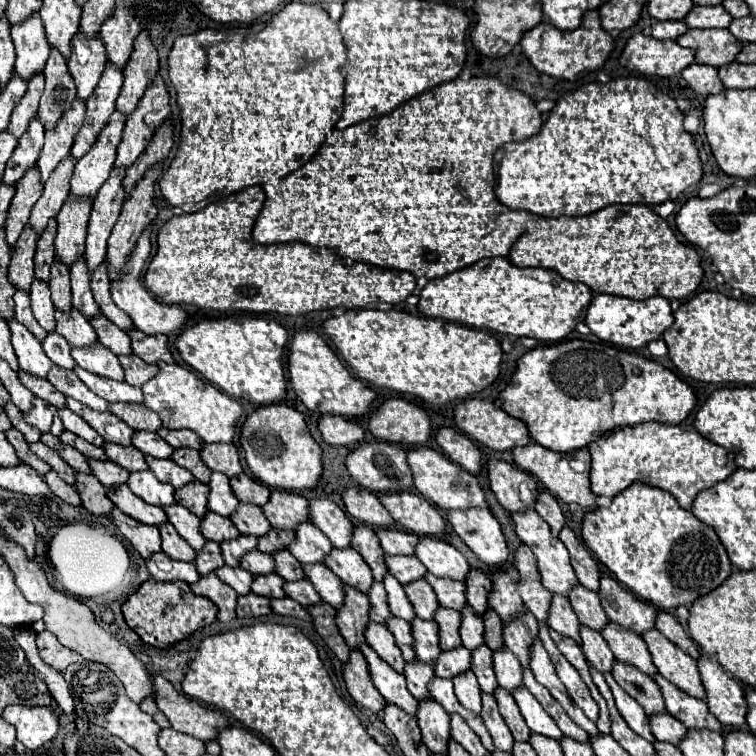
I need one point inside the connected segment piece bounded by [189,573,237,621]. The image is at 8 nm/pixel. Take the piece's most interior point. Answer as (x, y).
(210, 586)

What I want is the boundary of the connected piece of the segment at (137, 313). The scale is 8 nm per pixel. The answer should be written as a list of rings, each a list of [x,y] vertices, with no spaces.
[[[151,225],[141,233],[141,237],[137,239],[135,247],[133,247],[133,253],[129,255],[125,267],[121,269],[121,279],[113,281],[111,285],[111,293],[113,293],[113,301],[119,309],[123,309],[133,325],[137,329],[141,329],[143,333],[163,333],[163,335],[177,335],[179,333],[179,327],[183,325],[187,313],[175,305],[167,305],[167,303],[159,303],[151,293],[147,293],[147,289],[143,287],[143,281],[141,281],[141,271],[145,267],[145,261],[149,259],[151,255]]]

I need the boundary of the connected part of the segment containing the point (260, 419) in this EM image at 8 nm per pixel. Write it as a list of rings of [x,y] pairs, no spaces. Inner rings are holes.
[[[285,403],[257,407],[241,425],[239,443],[245,451],[245,461],[251,473],[271,489],[303,491],[317,485],[323,471],[321,447],[311,437],[303,415]]]

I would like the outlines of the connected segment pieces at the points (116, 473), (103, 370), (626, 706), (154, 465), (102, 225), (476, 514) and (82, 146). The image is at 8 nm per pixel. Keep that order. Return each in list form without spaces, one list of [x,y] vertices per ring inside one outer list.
[[[87,459],[91,473],[99,479],[99,483],[103,487],[113,487],[113,485],[121,485],[127,481],[129,471],[123,469],[121,465],[113,463],[113,461],[99,461],[99,459]]]
[[[95,341],[87,347],[73,347],[71,355],[75,357],[75,363],[91,373],[97,373],[101,377],[109,377],[115,381],[123,379],[123,369],[119,365],[119,359],[113,351],[109,351],[105,345]]]
[[[605,673],[603,677],[605,677],[607,685],[611,687],[611,693],[613,693],[613,697],[615,697],[615,705],[617,705],[621,717],[627,721],[627,725],[629,725],[637,735],[641,735],[643,739],[653,741],[655,737],[653,737],[651,729],[649,729],[647,713],[641,709],[641,705],[639,705],[631,695],[627,695],[627,693],[617,685],[617,681],[613,679],[611,673]]]
[[[147,455],[145,463],[159,481],[169,483],[173,487],[181,487],[181,485],[187,485],[189,481],[195,481],[195,477],[187,469],[179,467],[173,459],[157,459],[157,457]]]
[[[113,167],[109,179],[105,185],[101,185],[93,209],[91,209],[91,219],[87,227],[87,267],[89,273],[105,259],[107,253],[107,239],[111,235],[111,229],[115,227],[115,221],[119,217],[119,209],[125,201],[125,189],[123,189],[123,179],[125,179],[123,167]]]
[[[475,507],[467,511],[447,511],[447,521],[483,563],[501,567],[507,561],[509,549],[505,537],[501,533],[499,521],[489,509]]]
[[[107,61],[105,71],[103,71],[95,91],[87,101],[85,121],[73,139],[71,155],[75,159],[83,157],[89,151],[89,147],[97,139],[97,133],[107,125],[109,115],[115,111],[115,101],[117,101],[121,85],[123,85],[123,71],[117,65],[113,65],[111,61]]]

